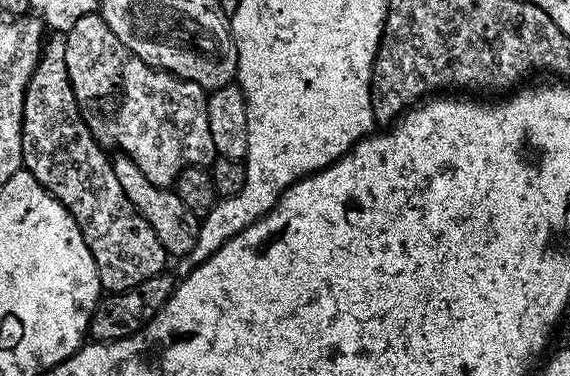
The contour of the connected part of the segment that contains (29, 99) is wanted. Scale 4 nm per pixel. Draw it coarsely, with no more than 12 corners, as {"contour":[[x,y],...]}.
{"contour":[[66,39],[26,86],[23,167],[74,218],[101,289],[170,257],[80,116]]}

